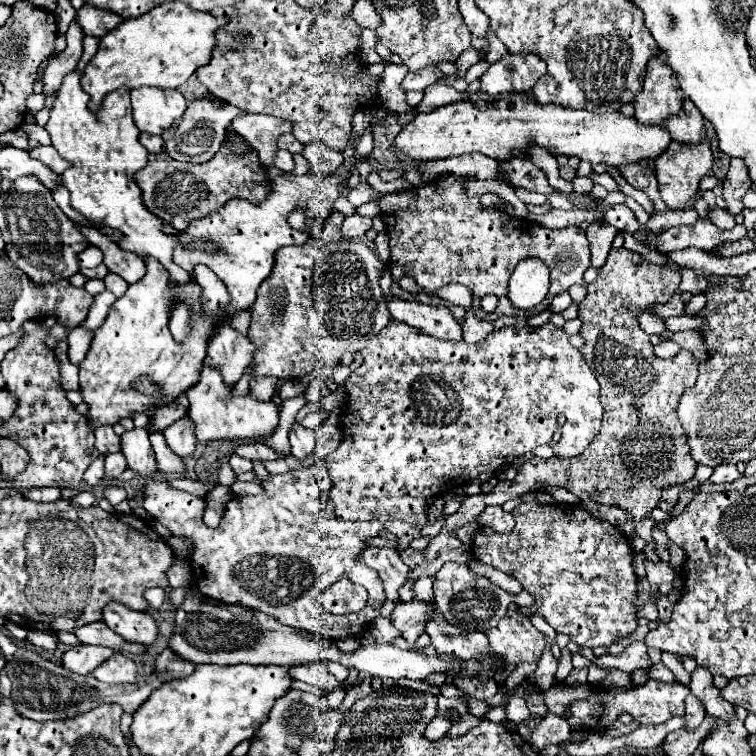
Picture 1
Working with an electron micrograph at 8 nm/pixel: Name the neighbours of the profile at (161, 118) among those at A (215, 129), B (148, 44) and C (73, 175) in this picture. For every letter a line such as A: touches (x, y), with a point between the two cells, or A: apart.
A: touches (177, 121)
B: touches (155, 86)
C: touches (132, 112)

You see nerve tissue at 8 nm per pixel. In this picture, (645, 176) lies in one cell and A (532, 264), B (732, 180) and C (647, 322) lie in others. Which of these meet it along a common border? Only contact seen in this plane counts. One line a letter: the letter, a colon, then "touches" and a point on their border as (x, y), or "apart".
A: apart
B: apart
C: apart

